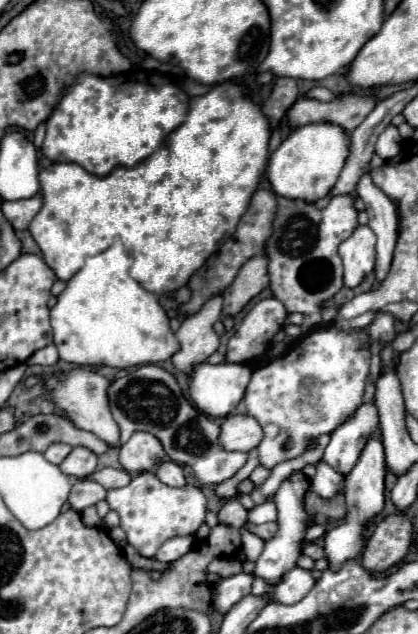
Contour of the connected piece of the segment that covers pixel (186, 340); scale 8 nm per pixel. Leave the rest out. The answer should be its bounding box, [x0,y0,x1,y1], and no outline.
[171,297,221,375]

